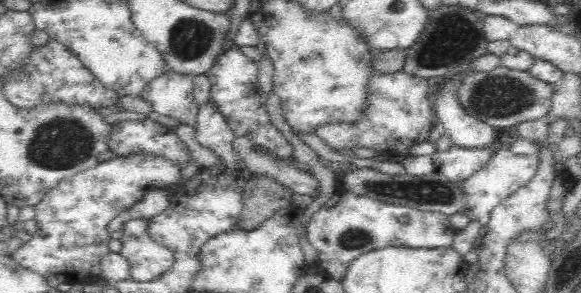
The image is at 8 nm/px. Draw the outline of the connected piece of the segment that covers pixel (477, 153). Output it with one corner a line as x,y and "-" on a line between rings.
497,142
485,146
482,149
466,149
453,145
447,151
436,151
432,155
435,172
454,183
470,179
475,173
485,169
499,151

